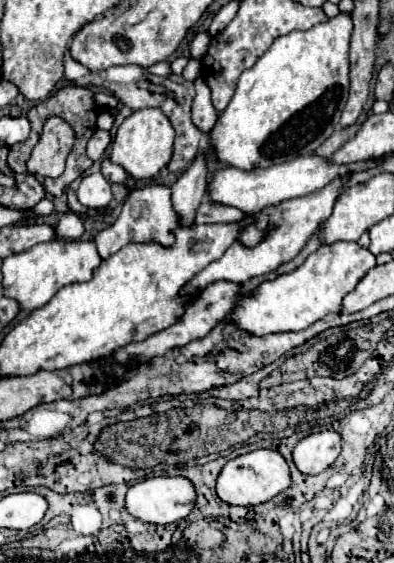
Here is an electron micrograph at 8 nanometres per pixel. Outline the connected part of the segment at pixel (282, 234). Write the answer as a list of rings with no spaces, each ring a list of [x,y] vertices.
[[[346,173],[346,175],[340,175],[336,179],[332,179],[326,187],[322,189],[316,189],[314,193],[306,195],[306,197],[298,197],[294,201],[282,201],[270,209],[264,209],[262,213],[266,213],[266,217],[270,217],[270,223],[276,223],[278,219],[282,219],[282,225],[280,227],[274,227],[270,225],[270,233],[266,235],[266,241],[262,241],[262,245],[258,245],[258,249],[242,249],[242,245],[234,243],[224,255],[222,259],[210,263],[208,267],[204,267],[188,285],[184,291],[190,291],[190,289],[204,289],[206,285],[214,283],[214,281],[220,281],[220,279],[226,279],[226,281],[234,281],[234,283],[244,283],[252,277],[258,277],[258,275],[266,275],[274,269],[278,269],[282,263],[288,263],[292,261],[300,249],[310,241],[310,237],[320,229],[320,225],[332,215],[332,209],[334,209],[334,203],[336,199],[340,197],[344,185],[348,183],[348,179],[352,177],[352,173]]]

